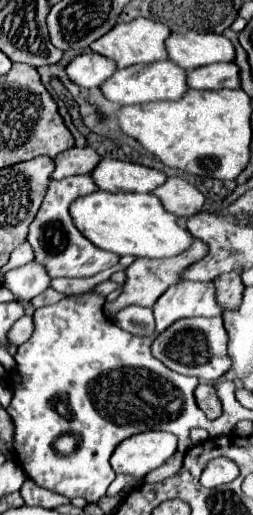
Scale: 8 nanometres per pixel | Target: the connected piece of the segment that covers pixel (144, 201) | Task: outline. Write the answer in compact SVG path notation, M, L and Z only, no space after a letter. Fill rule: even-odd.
M96 190L88 196L76 198L70 204L70 216L74 226L98 248L116 252L118 256L148 256L168 258L184 252L192 242L190 232L178 226L178 218L164 210L154 194L112 194Z

